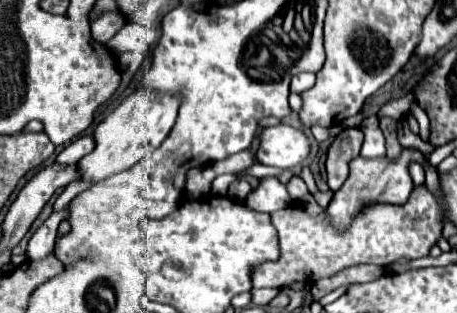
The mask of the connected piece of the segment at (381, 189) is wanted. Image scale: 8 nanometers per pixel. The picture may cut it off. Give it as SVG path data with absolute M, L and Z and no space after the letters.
M403 149L401 157L397 161L387 161L383 159L365 159L365 157L355 157L355 161L351 161L351 177L343 183L343 187L339 191L335 191L329 207L325 209L327 221L331 223L333 229L337 231L347 231L349 223L367 207L367 205L375 205L375 203L391 203L391 205L403 205L407 203L411 191L413 191L413 181L409 177L409 163L411 161L419 161L423 163L423 155L421 151L413 151L413 149Z

